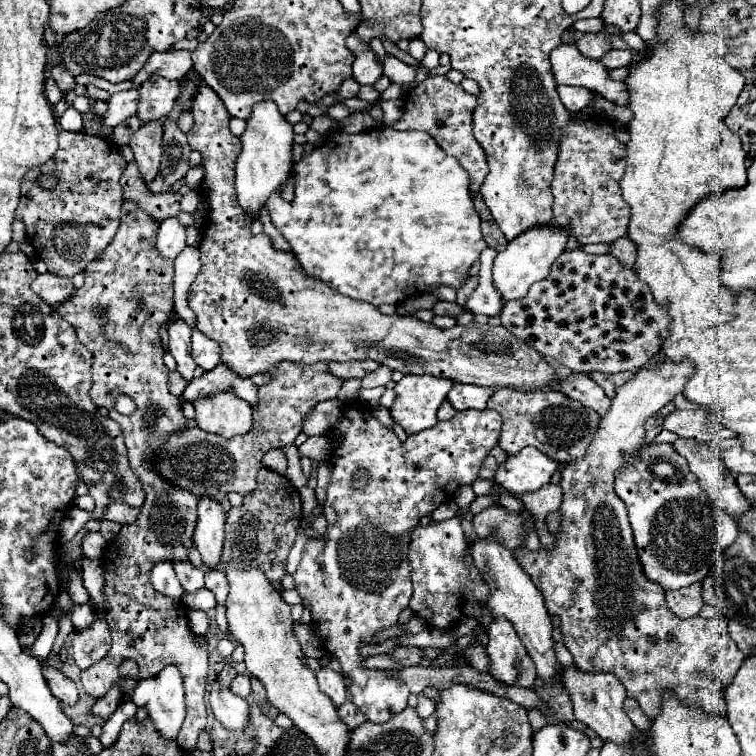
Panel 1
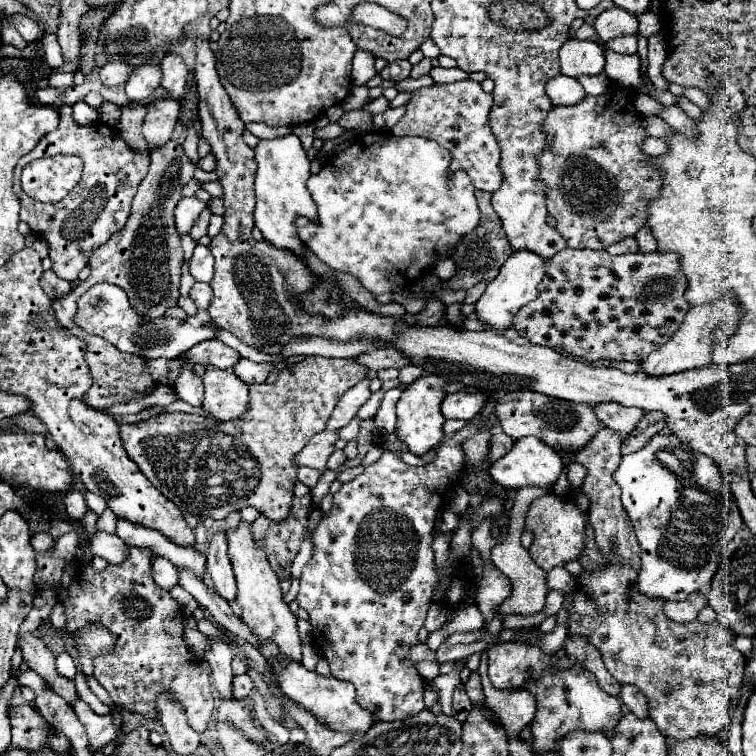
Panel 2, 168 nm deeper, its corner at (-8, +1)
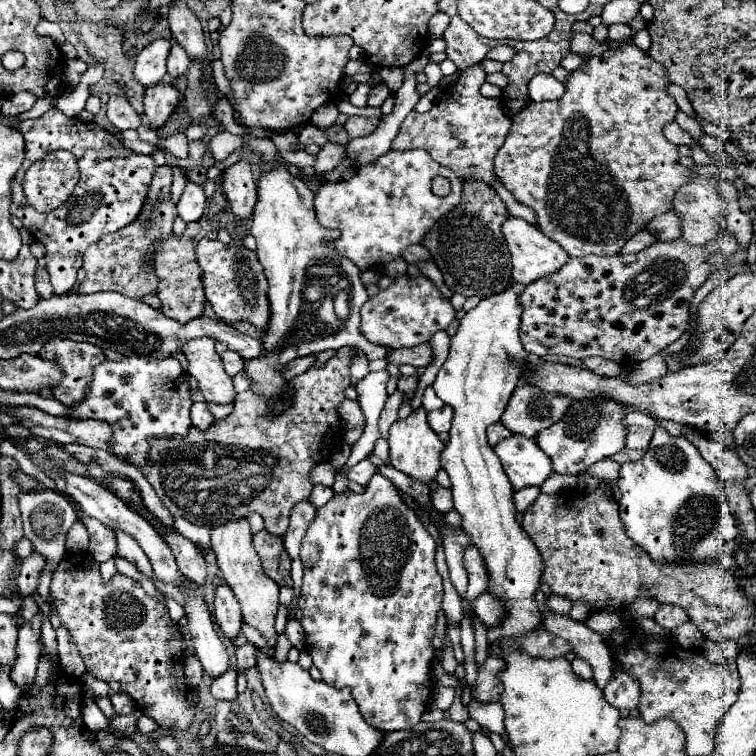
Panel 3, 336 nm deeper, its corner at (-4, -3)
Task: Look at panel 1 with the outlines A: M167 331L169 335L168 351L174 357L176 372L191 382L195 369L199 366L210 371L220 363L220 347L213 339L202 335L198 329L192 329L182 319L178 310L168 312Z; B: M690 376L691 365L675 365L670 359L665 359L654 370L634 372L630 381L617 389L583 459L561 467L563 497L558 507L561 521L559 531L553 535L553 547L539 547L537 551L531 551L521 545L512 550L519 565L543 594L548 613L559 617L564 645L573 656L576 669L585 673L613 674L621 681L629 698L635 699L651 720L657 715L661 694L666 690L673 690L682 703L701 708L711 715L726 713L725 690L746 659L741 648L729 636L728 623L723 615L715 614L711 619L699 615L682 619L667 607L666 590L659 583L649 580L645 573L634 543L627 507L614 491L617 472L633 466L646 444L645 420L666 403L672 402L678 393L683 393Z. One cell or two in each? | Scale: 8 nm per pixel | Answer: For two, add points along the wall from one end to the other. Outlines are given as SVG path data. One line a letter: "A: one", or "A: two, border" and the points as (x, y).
A: two, border (192, 329), (190, 334), (190, 355), (198, 365)
B: one

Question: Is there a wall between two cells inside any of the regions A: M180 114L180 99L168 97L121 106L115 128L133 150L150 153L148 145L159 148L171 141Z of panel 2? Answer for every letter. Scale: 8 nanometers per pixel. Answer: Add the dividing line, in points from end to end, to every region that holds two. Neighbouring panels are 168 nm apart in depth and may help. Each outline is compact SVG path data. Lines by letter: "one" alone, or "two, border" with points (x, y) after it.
A: two, border (145, 103), (141, 130), (144, 140), (148, 144)

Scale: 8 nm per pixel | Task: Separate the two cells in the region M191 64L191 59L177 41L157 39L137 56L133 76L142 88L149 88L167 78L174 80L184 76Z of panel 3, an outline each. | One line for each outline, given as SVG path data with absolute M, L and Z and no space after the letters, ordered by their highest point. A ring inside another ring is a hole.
M157 39L141 50L135 60L133 76L142 88L167 80L166 61L171 46L169 40Z
M173 41L166 61L167 78L174 80L184 76L191 64L192 61L185 50L183 50L183 47L177 41Z

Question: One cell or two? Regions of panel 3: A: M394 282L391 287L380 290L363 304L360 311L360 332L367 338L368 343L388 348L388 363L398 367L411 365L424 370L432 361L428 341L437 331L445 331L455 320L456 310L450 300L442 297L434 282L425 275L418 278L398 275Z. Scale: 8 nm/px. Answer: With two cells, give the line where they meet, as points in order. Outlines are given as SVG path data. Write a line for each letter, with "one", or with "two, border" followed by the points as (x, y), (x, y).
A: two, border (427, 343), (423, 342), (407, 348), (388, 349)

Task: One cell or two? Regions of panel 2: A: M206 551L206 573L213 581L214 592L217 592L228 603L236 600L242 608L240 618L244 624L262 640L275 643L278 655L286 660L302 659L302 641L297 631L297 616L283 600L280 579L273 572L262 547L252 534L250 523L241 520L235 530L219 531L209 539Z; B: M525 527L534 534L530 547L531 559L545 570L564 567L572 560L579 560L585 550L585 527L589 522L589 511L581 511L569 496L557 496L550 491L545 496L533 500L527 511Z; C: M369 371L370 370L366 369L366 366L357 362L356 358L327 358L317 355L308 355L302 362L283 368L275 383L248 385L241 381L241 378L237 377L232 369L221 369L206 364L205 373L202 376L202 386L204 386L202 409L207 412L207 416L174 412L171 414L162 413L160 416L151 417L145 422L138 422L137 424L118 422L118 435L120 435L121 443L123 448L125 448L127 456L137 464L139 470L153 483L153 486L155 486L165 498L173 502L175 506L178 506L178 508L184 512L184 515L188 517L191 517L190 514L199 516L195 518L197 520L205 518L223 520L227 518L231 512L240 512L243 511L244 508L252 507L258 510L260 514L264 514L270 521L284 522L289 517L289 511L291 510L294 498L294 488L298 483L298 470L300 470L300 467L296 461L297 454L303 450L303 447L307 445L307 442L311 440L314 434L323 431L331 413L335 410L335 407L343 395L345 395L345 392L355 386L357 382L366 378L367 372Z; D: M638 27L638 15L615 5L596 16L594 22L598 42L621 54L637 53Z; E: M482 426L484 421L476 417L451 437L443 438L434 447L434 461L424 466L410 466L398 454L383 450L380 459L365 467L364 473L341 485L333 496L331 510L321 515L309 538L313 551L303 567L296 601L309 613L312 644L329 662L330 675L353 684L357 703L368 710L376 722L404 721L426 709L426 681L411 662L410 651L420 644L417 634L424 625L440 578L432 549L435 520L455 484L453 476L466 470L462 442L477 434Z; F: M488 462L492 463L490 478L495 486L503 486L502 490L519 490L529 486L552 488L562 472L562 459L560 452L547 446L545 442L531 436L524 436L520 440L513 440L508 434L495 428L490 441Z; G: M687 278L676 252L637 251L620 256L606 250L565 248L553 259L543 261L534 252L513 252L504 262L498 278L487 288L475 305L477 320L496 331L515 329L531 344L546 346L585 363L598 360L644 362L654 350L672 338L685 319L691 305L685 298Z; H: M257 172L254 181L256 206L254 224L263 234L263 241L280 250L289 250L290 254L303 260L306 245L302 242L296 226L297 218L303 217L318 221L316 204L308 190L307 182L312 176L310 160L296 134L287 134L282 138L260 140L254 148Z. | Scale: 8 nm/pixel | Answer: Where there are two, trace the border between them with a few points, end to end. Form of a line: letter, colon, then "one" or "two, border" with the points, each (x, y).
A: two, border (226, 532), (226, 551), (235, 578), (236, 599)
B: one
C: two, border (249, 385), (248, 407), (243, 413), (226, 420), (207, 416)
D: two, border (636, 35), (634, 33), (624, 33), (610, 37), (602, 43)
E: one
F: two, border (516, 440), (503, 455), (492, 463)
G: two, border (546, 261), (544, 273), (537, 285), (538, 293), (516, 312), (513, 319), (514, 328)
H: one

